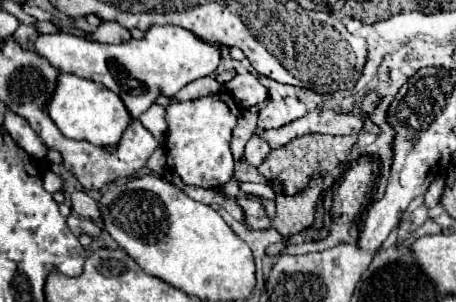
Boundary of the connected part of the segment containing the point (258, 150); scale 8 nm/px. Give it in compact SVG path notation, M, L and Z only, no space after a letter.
M254 133L254 135L252 135L252 139L246 143L244 161L246 161L246 163L250 163L252 167L258 167L258 165L264 161L264 157L268 157L268 153L270 153L268 143L266 143L266 141L262 141L262 139L258 137L258 133Z

